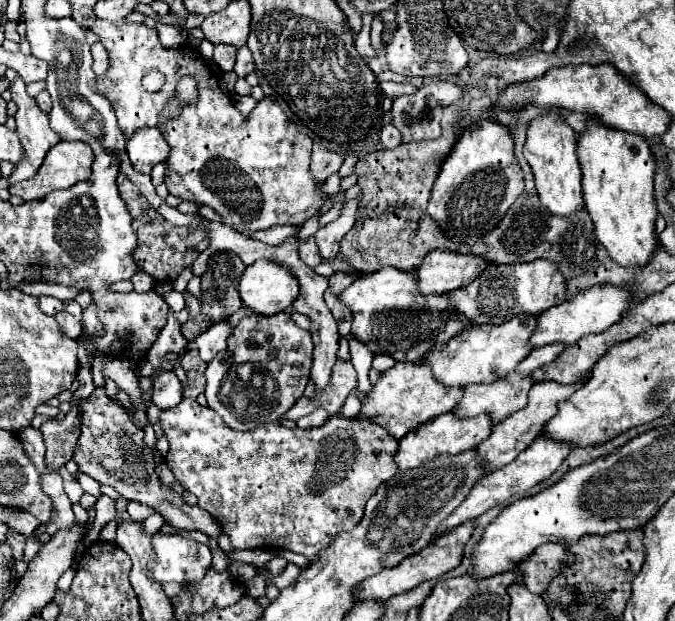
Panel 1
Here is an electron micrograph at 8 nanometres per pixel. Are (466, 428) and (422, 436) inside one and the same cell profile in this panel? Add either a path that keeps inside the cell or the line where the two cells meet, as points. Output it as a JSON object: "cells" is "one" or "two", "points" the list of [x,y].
{"cells":"one","points":[[443,426]]}

